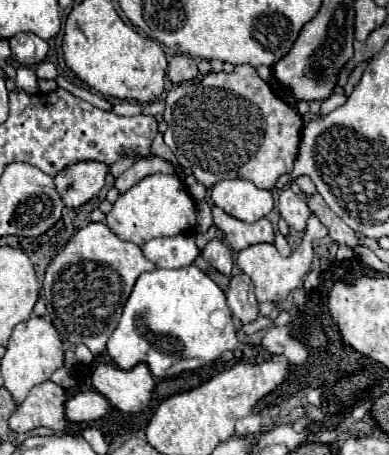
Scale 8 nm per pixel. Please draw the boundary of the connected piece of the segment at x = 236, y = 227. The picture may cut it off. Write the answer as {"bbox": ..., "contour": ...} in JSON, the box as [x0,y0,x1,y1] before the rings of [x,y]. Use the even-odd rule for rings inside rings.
{"bbox":[212,205,274,251],"contour":[[[216,205],[212,207],[212,215],[214,215],[214,225],[224,231],[224,237],[234,251],[242,251],[248,245],[274,241],[274,229],[268,219],[260,219],[256,223],[244,223],[240,219],[228,215],[226,211],[222,211]]]}

